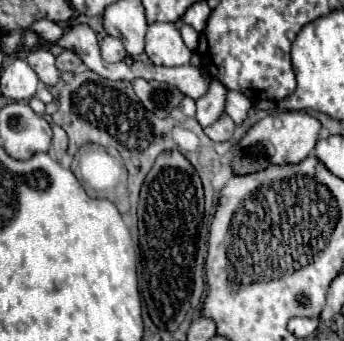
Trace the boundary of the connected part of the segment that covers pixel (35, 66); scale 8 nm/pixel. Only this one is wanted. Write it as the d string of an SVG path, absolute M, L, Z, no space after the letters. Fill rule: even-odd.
M36 48L30 50L26 56L26 62L30 64L30 68L38 74L38 78L46 84L46 86L54 86L60 80L60 72L56 70L54 64L54 54L50 50L44 48Z

